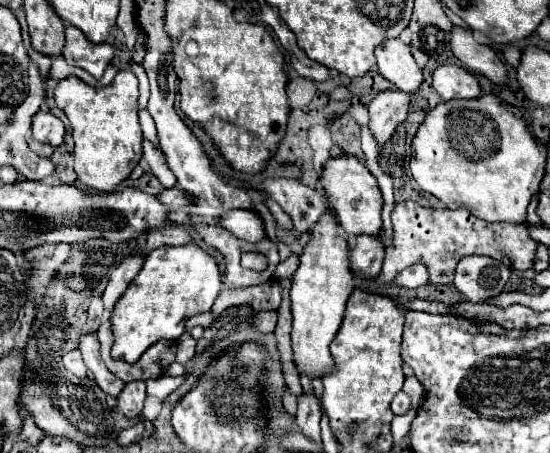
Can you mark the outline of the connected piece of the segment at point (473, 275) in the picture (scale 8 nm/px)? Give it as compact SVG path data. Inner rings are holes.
M467 255L457 263L453 285L467 297L467 301L487 303L503 291L509 273L511 271L495 259L485 255Z

